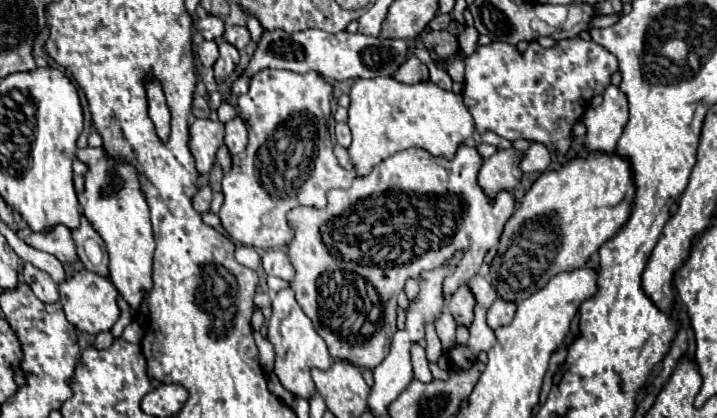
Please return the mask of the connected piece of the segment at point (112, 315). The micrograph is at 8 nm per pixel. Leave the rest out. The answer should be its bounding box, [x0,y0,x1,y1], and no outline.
[58,268,120,334]

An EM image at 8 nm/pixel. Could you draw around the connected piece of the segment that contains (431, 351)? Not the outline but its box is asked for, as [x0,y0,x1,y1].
[426,322,442,364]

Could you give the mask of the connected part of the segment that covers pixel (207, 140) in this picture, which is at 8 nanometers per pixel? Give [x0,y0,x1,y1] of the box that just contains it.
[190,120,224,176]

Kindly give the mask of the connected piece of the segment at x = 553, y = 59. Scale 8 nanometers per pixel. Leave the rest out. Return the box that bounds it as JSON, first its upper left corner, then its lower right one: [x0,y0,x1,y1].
[462,36,618,154]

